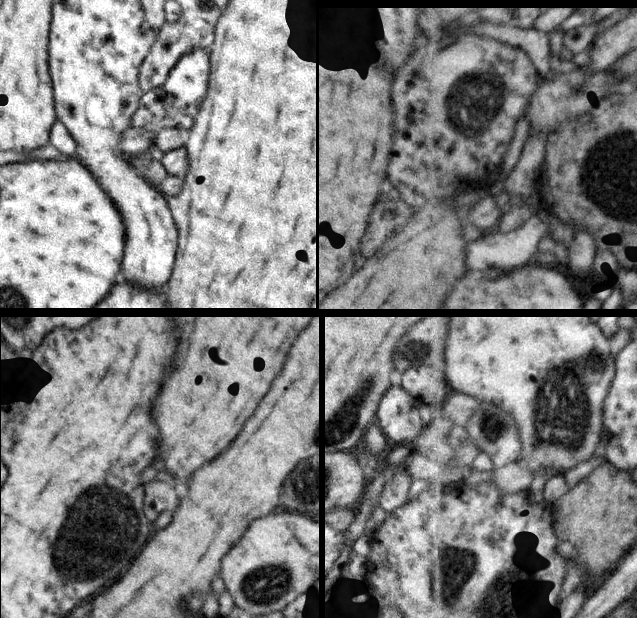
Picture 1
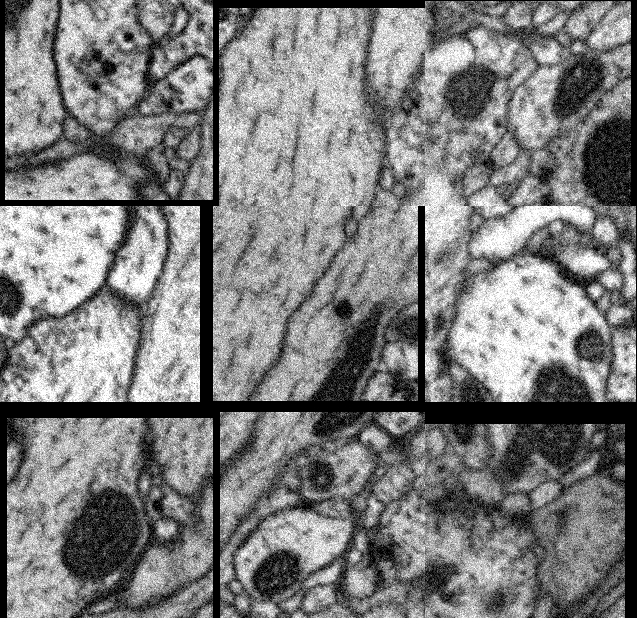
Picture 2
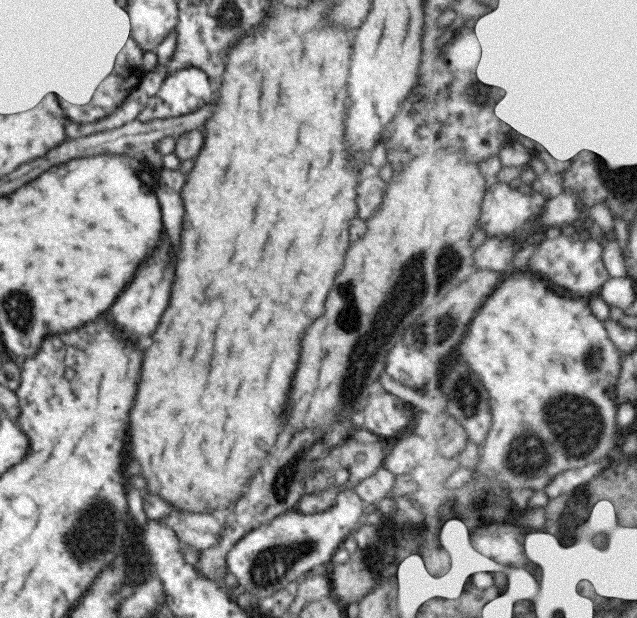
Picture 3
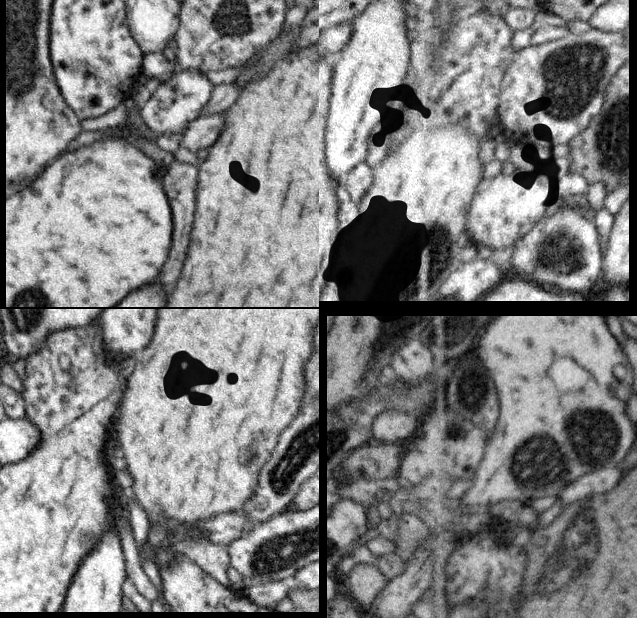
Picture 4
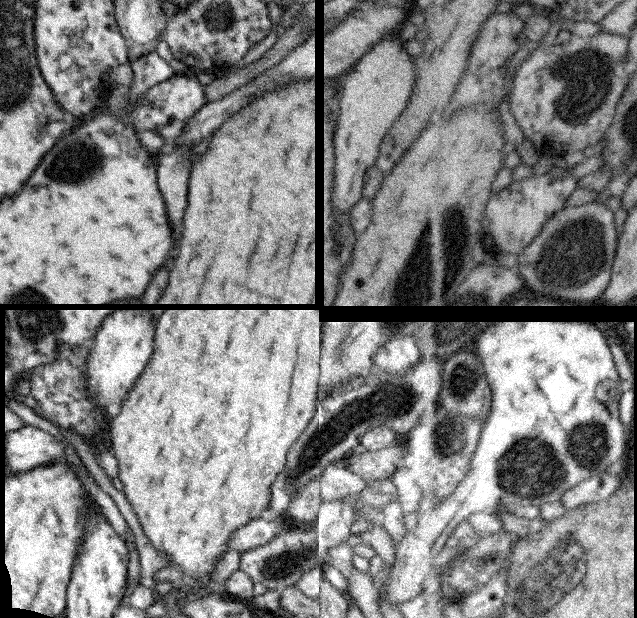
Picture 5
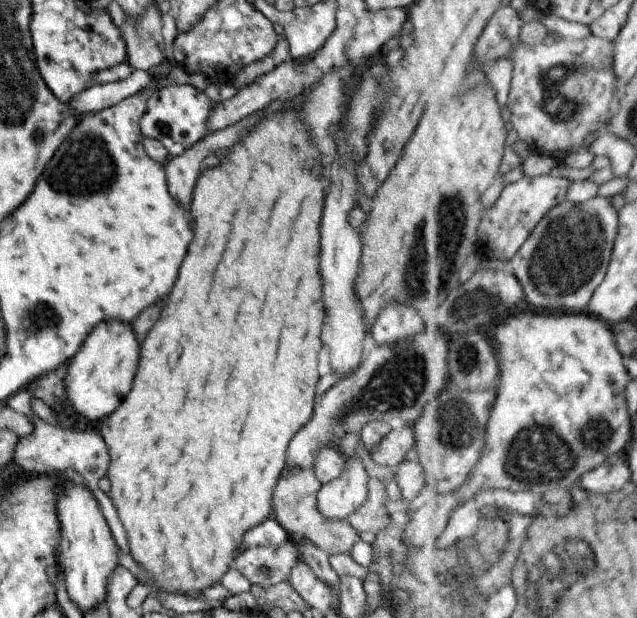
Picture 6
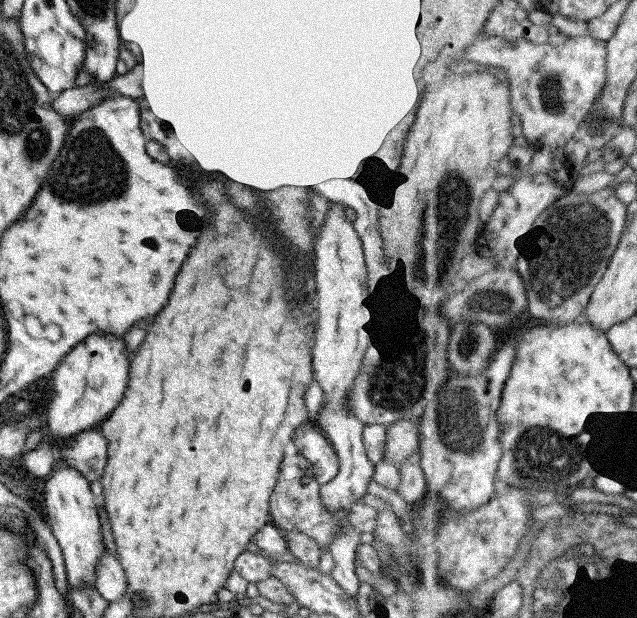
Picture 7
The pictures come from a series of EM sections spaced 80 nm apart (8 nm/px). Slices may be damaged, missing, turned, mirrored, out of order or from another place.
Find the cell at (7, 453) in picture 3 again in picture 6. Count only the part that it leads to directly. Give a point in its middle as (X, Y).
(49, 449)

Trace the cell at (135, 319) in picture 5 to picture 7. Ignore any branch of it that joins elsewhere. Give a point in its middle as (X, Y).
(88, 384)

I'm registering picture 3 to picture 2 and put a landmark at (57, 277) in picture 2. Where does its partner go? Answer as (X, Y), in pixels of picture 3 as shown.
(69, 287)

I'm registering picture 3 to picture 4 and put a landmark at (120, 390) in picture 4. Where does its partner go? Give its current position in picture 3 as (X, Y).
(120, 397)

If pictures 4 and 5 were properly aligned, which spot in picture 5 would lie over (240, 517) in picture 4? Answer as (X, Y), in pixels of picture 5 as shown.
(245, 524)

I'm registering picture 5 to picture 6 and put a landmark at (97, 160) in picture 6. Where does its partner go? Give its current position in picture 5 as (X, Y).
(93, 154)

